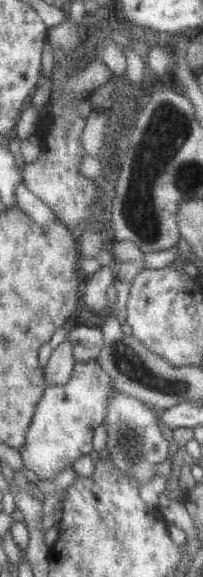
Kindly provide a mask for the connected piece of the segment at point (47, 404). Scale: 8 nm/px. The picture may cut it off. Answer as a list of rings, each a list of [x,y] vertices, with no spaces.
[[[97,359],[89,362],[77,362],[73,373],[67,383],[61,385],[48,385],[35,408],[31,425],[28,427],[25,443],[18,451],[21,453],[25,468],[33,471],[43,479],[50,481],[55,479],[61,471],[73,467],[73,463],[82,455],[88,455],[92,451],[92,441],[95,430],[102,425],[107,413],[107,404],[114,388],[109,375],[97,362]]]

